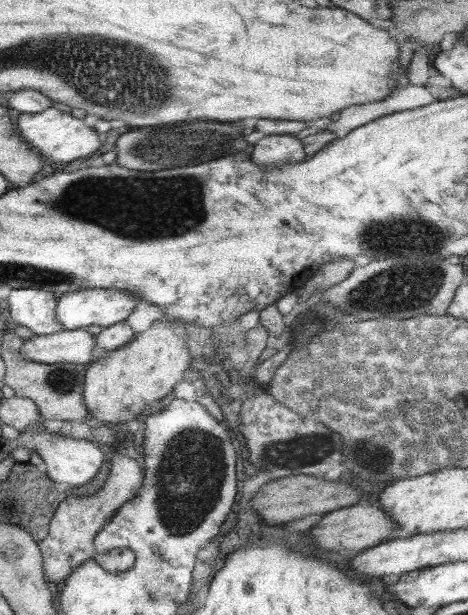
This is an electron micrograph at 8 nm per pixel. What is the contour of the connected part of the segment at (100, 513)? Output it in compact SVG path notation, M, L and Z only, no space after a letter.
M113 452L111 459L111 469L107 479L104 480L102 486L91 495L85 496L67 496L64 501L58 504L53 517L48 523L48 534L37 542L40 549L41 565L43 565L43 574L45 579L51 581L59 581L62 584L63 577L72 574L75 568L83 564L87 558L95 556L93 549L93 538L97 532L105 525L105 519L111 517L114 512L123 506L140 488L143 483L144 473L141 467L137 465L137 461Z

